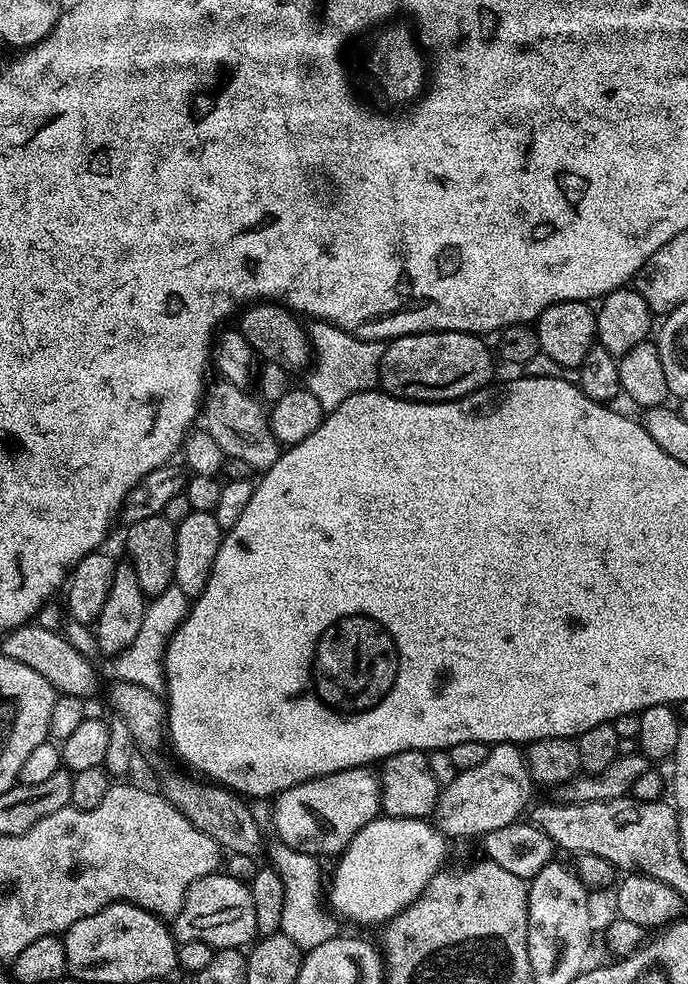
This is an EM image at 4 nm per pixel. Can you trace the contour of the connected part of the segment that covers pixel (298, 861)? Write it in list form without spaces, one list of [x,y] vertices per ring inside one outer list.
[[[279,838],[273,839],[269,846],[267,843],[266,856],[267,852],[272,867],[283,880],[283,890],[285,891],[282,922],[280,923],[281,932],[290,938],[302,952],[320,946],[332,936],[337,935],[338,928],[334,926],[335,919],[331,915],[326,916],[320,910],[320,900],[322,904],[321,861],[315,856],[302,854],[301,851],[286,846]]]

